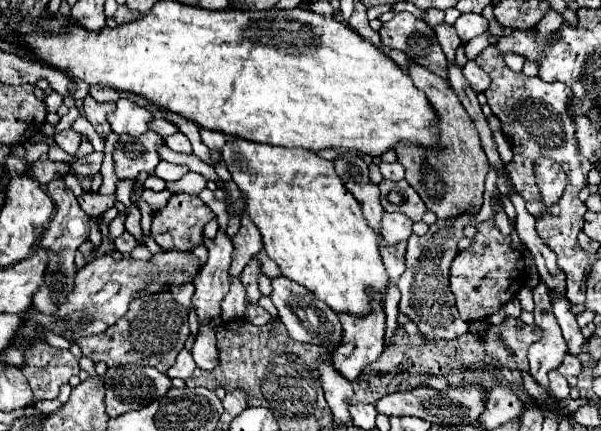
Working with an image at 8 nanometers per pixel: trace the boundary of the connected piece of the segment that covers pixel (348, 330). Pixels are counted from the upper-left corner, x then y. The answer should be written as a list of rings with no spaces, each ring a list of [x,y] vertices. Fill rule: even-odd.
[[[373,300],[369,316],[339,316],[339,320],[343,324],[343,344],[333,352],[333,364],[347,380],[355,380],[383,352],[383,300]]]

